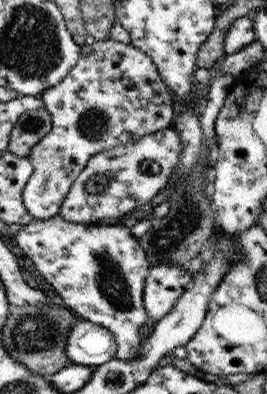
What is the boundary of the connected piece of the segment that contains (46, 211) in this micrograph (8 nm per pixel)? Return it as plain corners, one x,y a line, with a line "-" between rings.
111,37
105,41
95,40
91,45
83,44
81,55
73,69
61,83
46,90
42,97
44,109
50,114
52,127
28,156
33,165
33,173
22,191
25,208
37,220
49,220
60,213
67,192
93,155
170,128
173,120
172,93
159,76
153,60
131,43
121,43

